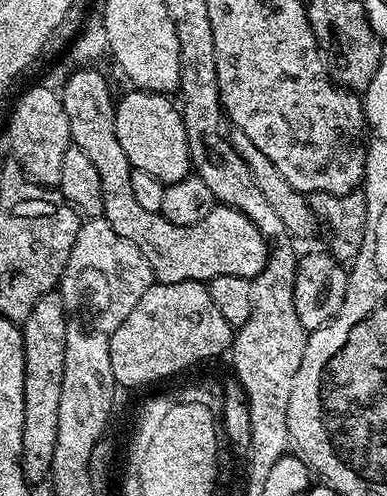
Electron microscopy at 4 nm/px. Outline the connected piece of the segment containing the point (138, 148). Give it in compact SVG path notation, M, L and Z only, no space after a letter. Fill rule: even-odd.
M132 89L124 100L116 103L116 132L122 149L126 149L126 157L135 170L150 173L150 177L160 179L165 185L188 178L192 167L184 120L168 99L171 98L160 93Z

